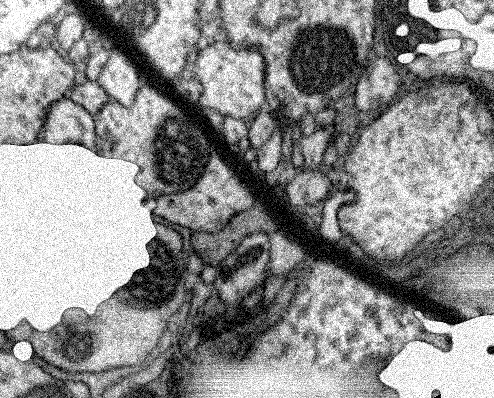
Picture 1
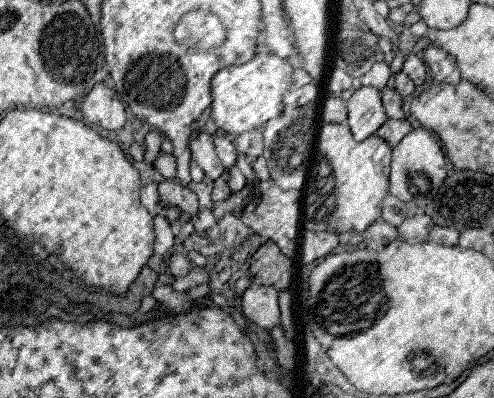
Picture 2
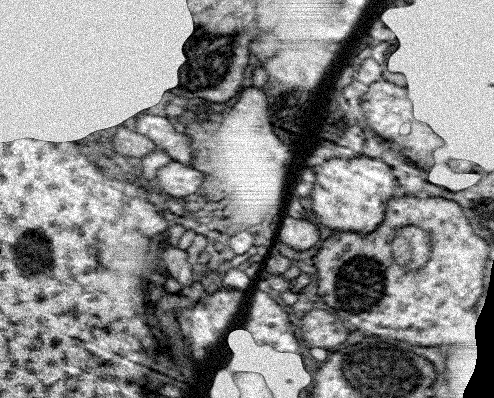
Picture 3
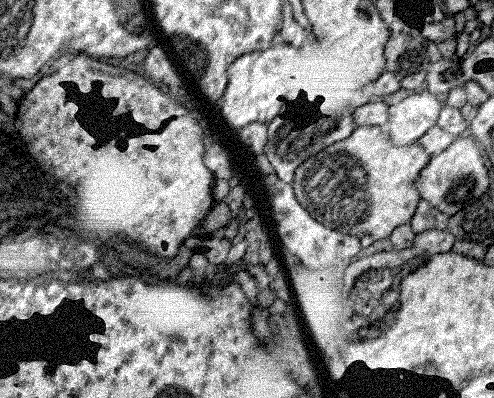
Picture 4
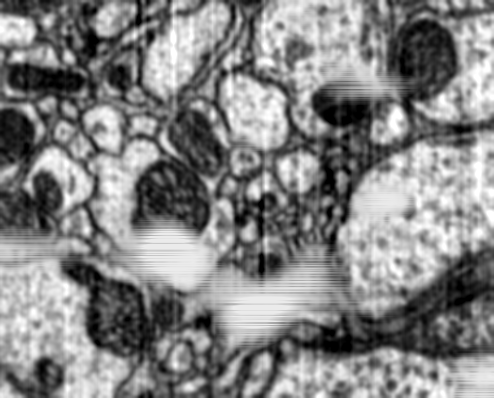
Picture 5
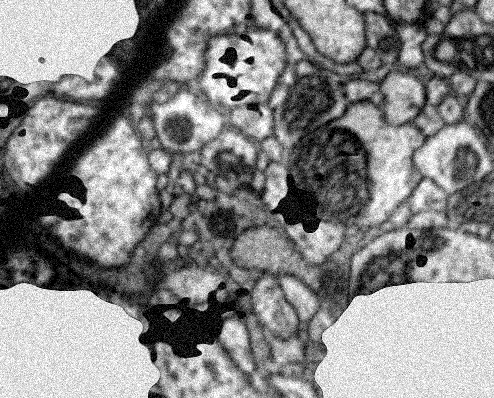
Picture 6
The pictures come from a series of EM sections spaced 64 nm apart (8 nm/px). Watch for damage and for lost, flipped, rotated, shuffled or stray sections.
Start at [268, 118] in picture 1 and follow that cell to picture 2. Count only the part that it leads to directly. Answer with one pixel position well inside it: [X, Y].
[225, 150]

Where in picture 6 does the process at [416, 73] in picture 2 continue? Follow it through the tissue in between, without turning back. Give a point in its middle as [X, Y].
[462, 83]

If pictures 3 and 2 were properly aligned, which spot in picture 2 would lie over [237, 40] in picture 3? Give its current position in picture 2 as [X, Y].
[378, 259]

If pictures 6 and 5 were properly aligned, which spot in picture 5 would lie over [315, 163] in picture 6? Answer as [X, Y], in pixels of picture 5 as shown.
[186, 199]

